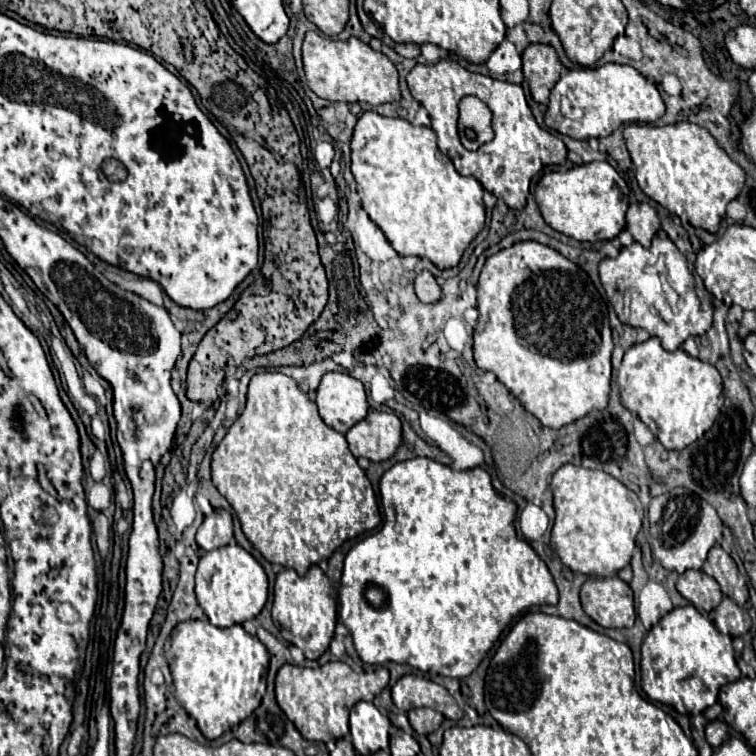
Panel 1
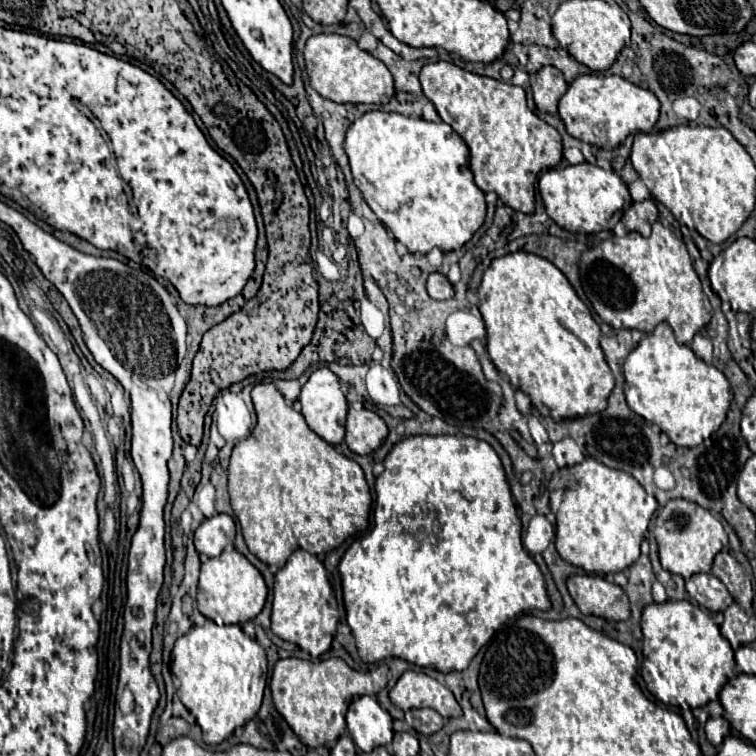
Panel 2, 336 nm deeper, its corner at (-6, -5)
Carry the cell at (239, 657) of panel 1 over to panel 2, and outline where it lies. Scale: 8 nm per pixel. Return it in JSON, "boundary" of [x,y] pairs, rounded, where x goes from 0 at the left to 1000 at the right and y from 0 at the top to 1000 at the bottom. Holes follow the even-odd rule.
{"boundary":[[[274,819],[267,829],[257,827],[246,840],[233,845],[225,888],[238,927],[267,964],[270,983],[288,985],[312,962],[339,948],[352,911],[354,874],[344,851],[328,843],[317,827],[291,829]]]}

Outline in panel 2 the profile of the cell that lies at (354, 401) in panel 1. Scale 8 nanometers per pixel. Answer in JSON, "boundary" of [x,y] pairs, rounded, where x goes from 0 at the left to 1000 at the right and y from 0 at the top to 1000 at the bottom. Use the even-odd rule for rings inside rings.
{"boundary":[[[434,485],[418,488],[410,496],[410,501],[405,504],[405,509],[399,512],[394,530],[399,536],[399,549],[405,552],[405,560],[410,562],[410,567],[415,567],[437,589],[450,589],[455,583],[458,552],[460,552],[460,528],[450,512],[450,501],[444,499],[444,493],[439,493]]]}

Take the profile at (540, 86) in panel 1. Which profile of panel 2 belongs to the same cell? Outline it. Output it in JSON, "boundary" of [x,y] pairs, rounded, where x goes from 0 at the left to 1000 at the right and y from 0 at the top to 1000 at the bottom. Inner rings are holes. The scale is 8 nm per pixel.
{"boundary":[[[722,86],[717,89],[709,99],[706,99],[706,110],[704,110],[704,120],[706,120],[706,134],[712,147],[717,149],[728,149],[735,152],[738,147],[738,134],[741,128],[749,123],[751,112],[746,107],[746,99],[741,91]]]}

